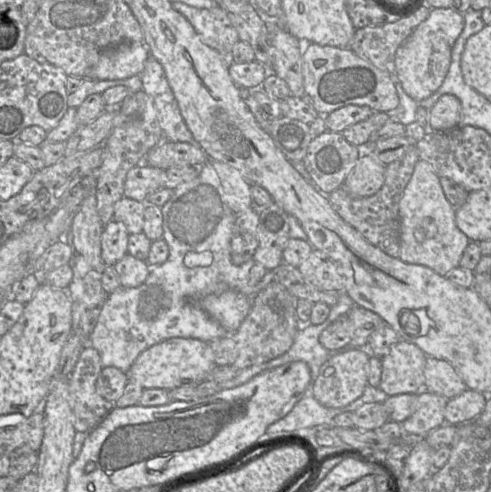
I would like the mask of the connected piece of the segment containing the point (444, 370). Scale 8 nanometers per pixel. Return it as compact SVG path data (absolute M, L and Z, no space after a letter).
M427 357L424 377L424 390L447 399L458 396L468 388L454 367L446 360Z

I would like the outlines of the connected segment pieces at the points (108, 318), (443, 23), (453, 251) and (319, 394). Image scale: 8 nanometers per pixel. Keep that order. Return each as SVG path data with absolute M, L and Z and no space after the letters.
M209 158L201 166L200 175L192 181L182 183L173 191L172 197L161 206L163 237L169 256L163 264L150 266L143 284L137 287L120 286L111 292L100 307L100 312L88 338L88 345L100 354L103 367L116 367L127 372L137 357L146 349L170 338L194 338L210 342L230 334L197 303L209 294L219 294L235 289L249 296L257 295L256 282L250 279L250 270L255 265L252 258L240 265L231 260L231 238L237 217L229 207L220 178Z
M432 8L428 18L420 23L395 54L396 75L404 91L414 100L430 97L442 85L451 63L452 48L465 25L463 14L450 8Z
M419 159L399 202L398 258L406 263L427 266L442 276L459 267L462 254L471 241L457 227L455 210L445 197L440 176L428 162Z
M352 349L332 355L320 368L309 393L327 408L341 408L359 398L368 385L369 354Z

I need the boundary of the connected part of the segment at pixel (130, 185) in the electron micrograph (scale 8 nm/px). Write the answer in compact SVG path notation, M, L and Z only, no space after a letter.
M147 163L132 168L124 183L124 196L145 203L147 196L165 187L166 172Z

